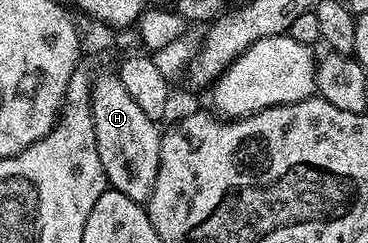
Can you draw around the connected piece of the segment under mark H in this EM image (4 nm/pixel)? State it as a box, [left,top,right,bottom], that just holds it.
[91,73,162,203]

